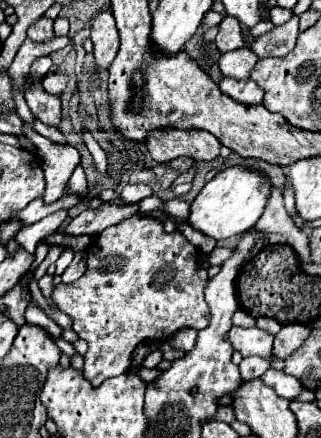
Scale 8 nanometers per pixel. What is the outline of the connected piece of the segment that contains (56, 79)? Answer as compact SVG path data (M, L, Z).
M49 73L49 75L43 79L43 87L45 87L47 93L59 95L59 93L65 89L65 77L63 77L63 75L57 75L57 73Z

